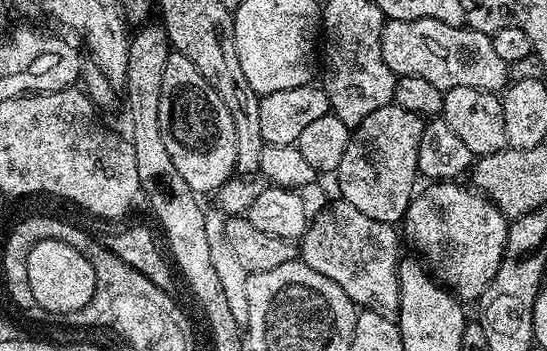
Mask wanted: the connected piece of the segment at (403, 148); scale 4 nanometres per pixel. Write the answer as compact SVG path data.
M394 103L375 110L375 114L367 114L367 118L363 118L363 122L359 122L359 126L350 131L347 151L343 153L343 159L339 161L335 173L337 188L341 191L340 199L355 206L355 210L367 214L367 218L375 218L375 222L400 225L418 187L419 138L423 138L425 126L426 121L422 117L411 114L411 110L403 110Z

